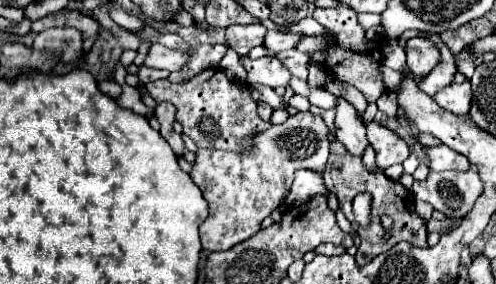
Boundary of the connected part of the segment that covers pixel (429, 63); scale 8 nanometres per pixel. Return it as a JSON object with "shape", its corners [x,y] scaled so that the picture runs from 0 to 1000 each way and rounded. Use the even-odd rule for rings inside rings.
{"shape":[[[825,134],[817,183],[821,183],[821,218],[833,254],[837,289],[861,268],[889,218],[885,176],[861,134]]]}

